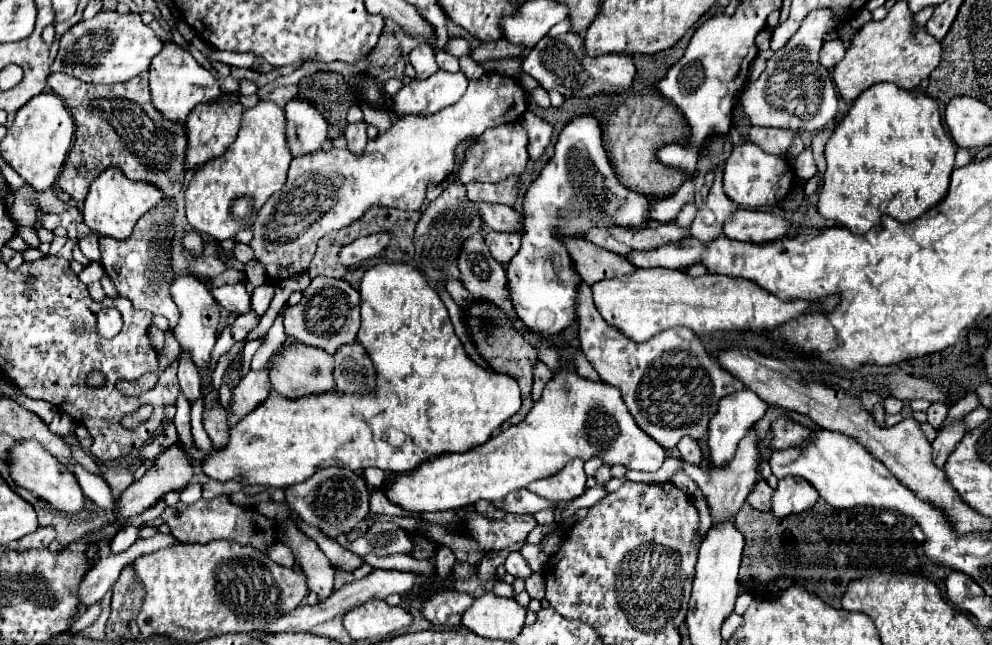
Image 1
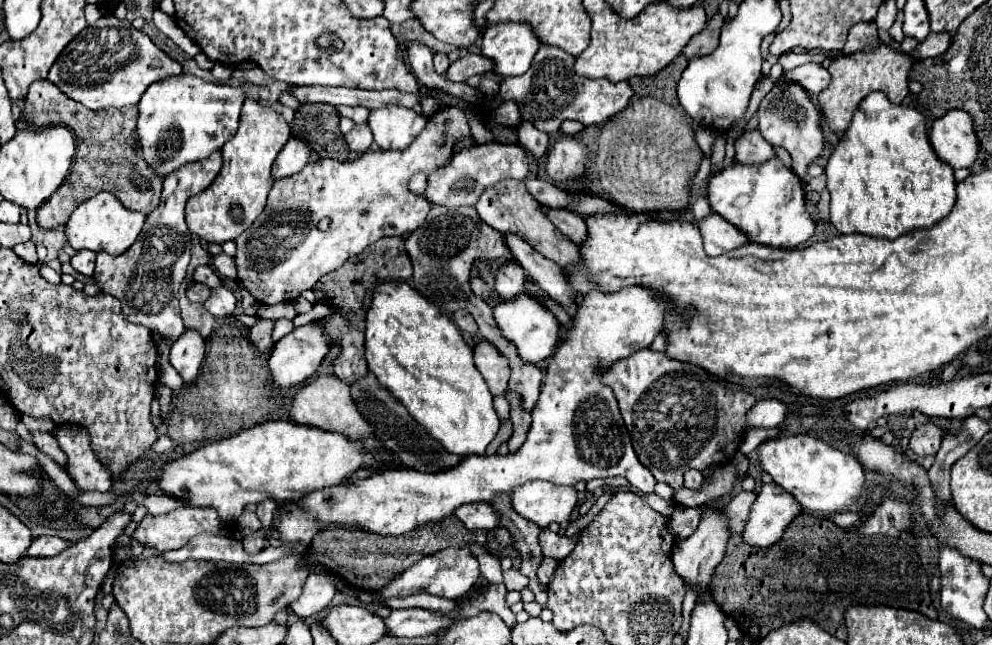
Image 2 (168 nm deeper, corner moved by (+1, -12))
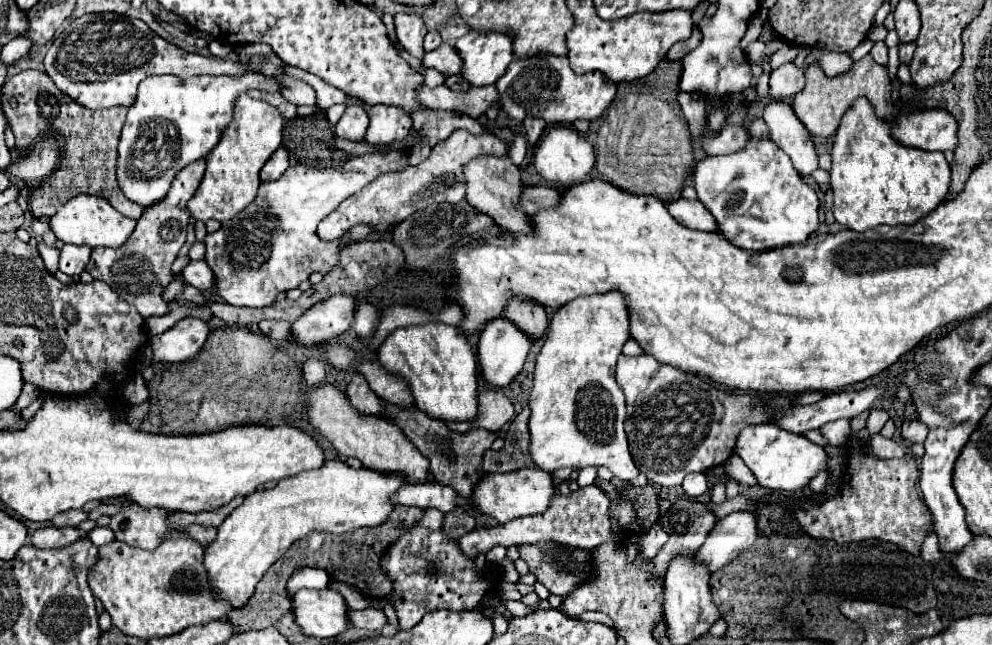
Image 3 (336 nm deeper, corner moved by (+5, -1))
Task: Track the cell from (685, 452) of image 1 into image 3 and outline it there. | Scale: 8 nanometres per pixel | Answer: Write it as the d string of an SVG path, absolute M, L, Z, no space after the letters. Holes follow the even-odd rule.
M686 474L684 482L682 482L682 488L684 488L684 492L686 492L690 498L702 496L702 494L708 490L706 474Z

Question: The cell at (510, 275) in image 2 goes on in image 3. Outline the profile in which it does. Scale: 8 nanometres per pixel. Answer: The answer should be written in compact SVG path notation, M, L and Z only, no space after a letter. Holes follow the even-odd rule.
M510 298L504 314L506 318L514 320L534 340L538 340L546 330L546 308L542 304L534 304L530 298Z

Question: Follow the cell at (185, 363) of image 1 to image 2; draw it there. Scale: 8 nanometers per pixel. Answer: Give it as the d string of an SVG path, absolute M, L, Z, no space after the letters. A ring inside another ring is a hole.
M186 329L170 347L170 365L182 375L184 383L194 381L200 371L200 363L204 359L206 343L202 335L194 329Z

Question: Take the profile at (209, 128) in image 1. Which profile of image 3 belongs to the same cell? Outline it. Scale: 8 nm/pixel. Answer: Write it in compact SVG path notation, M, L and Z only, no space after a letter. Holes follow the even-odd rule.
M204 158L192 162L190 166L184 166L174 176L166 198L144 210L144 214L138 218L136 230L120 248L92 248L92 258L86 266L86 272L96 280L104 280L124 302L134 306L144 318L168 314L168 302L162 298L162 290L174 278L170 266L176 260L182 244L186 242L186 226L190 222L186 202L200 186L204 170Z

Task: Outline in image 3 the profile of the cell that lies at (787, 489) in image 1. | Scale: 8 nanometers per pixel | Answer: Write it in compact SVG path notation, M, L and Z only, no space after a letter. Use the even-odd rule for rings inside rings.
M732 512L724 516L716 528L710 532L706 542L698 550L698 560L708 564L708 570L714 572L734 558L740 552L748 550L758 538L758 520L754 512Z

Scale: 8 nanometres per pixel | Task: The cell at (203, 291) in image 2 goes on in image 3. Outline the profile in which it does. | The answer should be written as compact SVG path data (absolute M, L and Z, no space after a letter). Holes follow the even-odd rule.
M174 278L174 280L166 286L166 290L164 290L162 296L164 296L168 302L172 302L172 300L176 300L176 296L184 290L184 286L186 286L186 284L184 284L180 278Z

